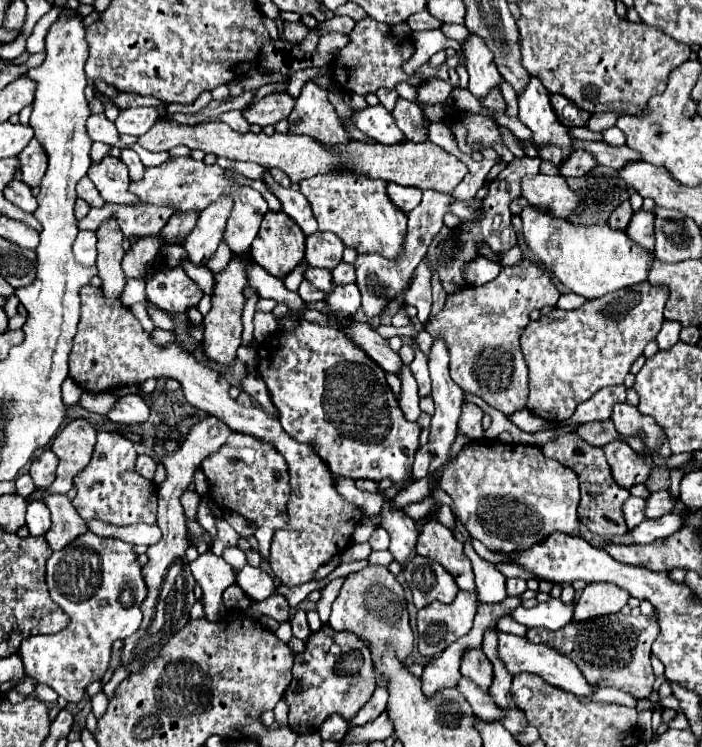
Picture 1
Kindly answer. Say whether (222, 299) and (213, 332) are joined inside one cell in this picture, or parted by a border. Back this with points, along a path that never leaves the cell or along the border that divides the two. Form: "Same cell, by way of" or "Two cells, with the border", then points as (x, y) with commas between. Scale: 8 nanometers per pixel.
Same cell, by way of (225, 319)

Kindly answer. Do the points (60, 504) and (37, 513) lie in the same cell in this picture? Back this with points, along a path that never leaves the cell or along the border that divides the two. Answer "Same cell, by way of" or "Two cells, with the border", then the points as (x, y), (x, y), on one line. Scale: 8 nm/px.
Two cells, with the border (39, 500), (39, 502), (42, 502), (46, 507), (48, 507), (48, 511), (51, 515), (51, 527), (49, 533), (45, 536)

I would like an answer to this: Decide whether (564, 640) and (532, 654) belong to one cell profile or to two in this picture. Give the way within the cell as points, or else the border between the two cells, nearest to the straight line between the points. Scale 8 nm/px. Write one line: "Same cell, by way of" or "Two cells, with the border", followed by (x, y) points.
Two cells, with the border (525, 637), (530, 643), (545, 643), (550, 645), (550, 647), (560, 650), (576, 663), (582, 675), (592, 685), (597, 686), (597, 688)

